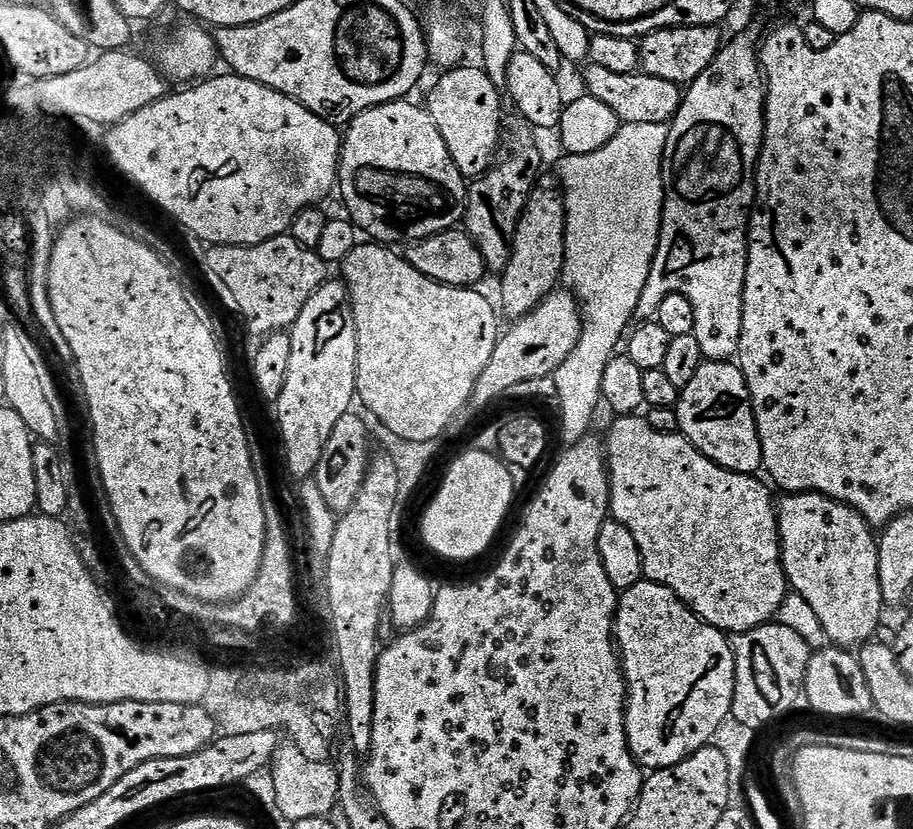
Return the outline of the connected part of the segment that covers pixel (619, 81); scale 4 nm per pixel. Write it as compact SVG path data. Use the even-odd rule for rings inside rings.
M589 63L584 70L587 95L598 98L598 102L610 106L610 110L618 114L621 124L668 124L678 114L682 99L682 88L679 84L647 76L643 70L630 74L614 74L593 63Z

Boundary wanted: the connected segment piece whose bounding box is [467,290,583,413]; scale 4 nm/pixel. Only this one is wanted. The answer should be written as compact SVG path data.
M557 290L547 296L530 314L515 321L510 326L512 328L501 335L489 365L482 370L467 411L471 413L484 409L502 394L507 395L515 384L553 375L580 341L583 328L581 312L579 301L570 292Z

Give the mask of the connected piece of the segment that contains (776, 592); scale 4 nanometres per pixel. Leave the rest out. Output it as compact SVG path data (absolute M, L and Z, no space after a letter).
M643 415L622 416L613 419L612 429L606 439L606 463L608 465L608 486L610 489L611 519L622 522L630 534L638 541L638 550L642 550L644 575L655 584L672 588L676 597L690 609L695 616L702 618L710 626L725 634L739 634L749 632L758 626L777 619L777 612L790 593L790 585L784 573L784 563L780 553L780 517L778 504L772 500L773 489L767 483L763 484L756 474L746 472L731 472L728 468L718 466L710 458L706 458L686 439L674 432L659 432L650 426L650 422Z

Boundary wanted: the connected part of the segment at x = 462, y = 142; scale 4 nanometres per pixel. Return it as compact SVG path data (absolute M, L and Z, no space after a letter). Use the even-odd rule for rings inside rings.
M457 66L443 73L444 77L432 88L426 107L430 118L434 118L434 126L438 126L438 134L442 134L442 142L446 142L446 150L450 150L450 158L454 158L454 166L465 178L479 178L492 167L497 159L496 147L500 144L500 123L504 120L504 108L500 105L501 89L497 88L483 67L468 68Z

